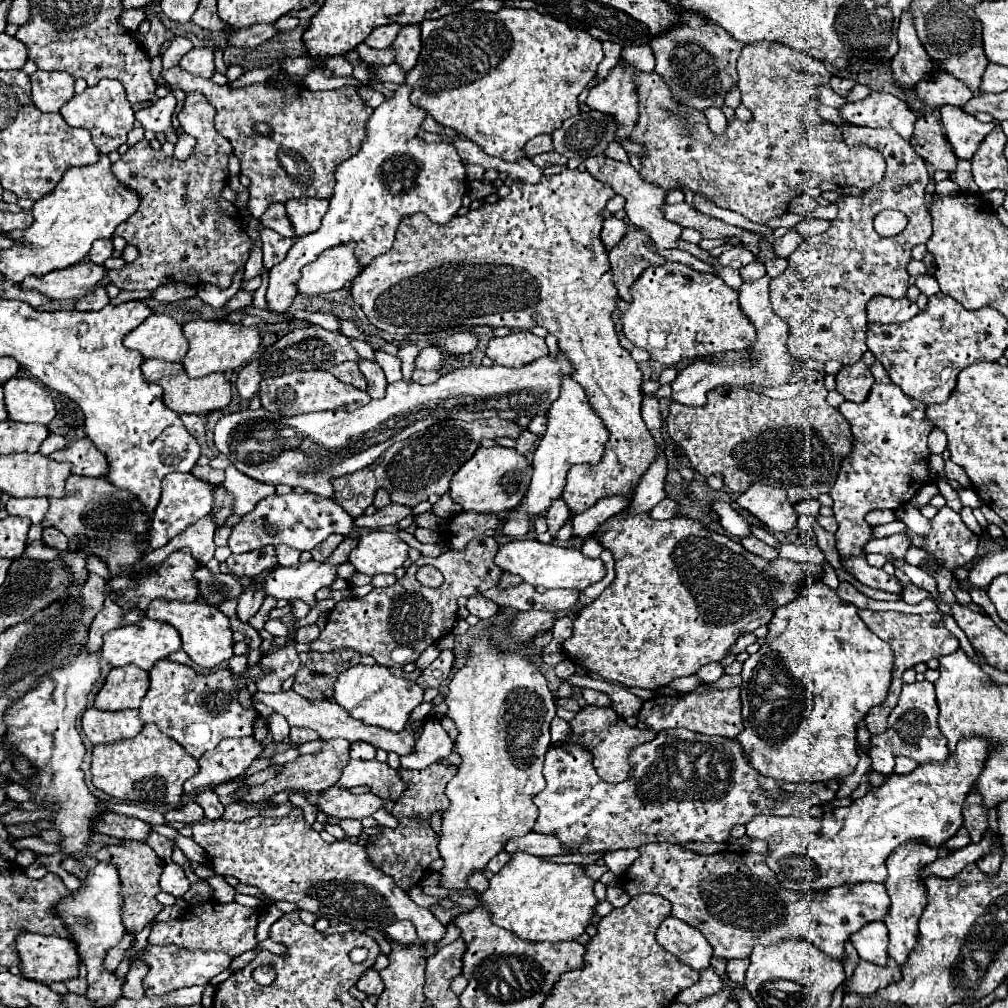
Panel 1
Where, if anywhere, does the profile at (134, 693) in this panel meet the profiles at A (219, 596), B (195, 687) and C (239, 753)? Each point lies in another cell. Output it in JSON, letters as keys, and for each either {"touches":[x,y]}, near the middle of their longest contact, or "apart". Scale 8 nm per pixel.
{"A":"apart","B":{"touches":[147,689]},"C":"apart"}

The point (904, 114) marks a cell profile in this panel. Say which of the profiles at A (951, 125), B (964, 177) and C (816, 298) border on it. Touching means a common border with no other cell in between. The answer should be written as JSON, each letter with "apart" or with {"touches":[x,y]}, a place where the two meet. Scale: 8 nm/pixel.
{"A":"apart","B":"apart","C":{"touches":[885,128]}}

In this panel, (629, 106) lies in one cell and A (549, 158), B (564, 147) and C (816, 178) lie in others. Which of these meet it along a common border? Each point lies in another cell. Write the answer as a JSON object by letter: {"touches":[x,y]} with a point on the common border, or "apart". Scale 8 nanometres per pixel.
{"A":"apart","B":{"touches":[610,115]},"C":{"touches":[638,102]}}

